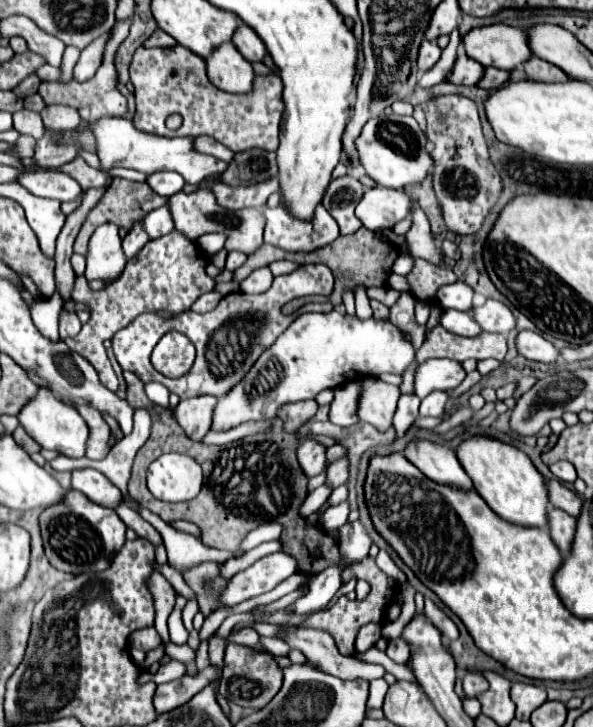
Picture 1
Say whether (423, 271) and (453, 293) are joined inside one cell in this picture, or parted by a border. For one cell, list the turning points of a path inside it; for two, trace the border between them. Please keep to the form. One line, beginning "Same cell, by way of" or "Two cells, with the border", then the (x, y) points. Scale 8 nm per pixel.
Two cells, with the border (433, 299), (436, 295), (436, 292), (443, 285), (453, 284), (454, 282), (460, 280)

